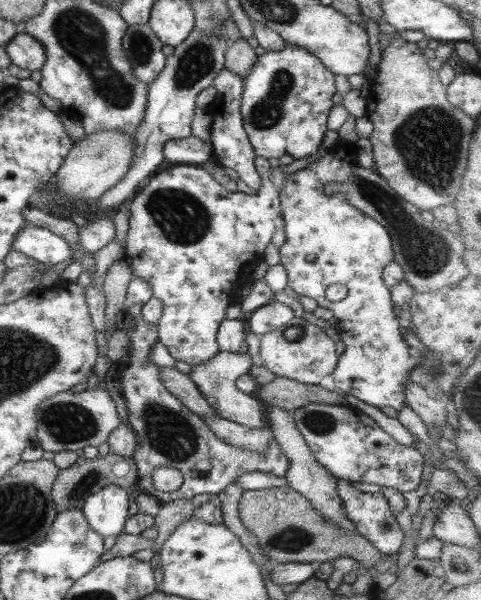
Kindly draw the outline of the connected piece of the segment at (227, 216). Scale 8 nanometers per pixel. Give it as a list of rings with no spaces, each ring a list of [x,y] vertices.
[[[263,158],[263,188],[261,192],[244,193],[243,191],[231,192],[227,191],[219,183],[217,183],[211,175],[209,175],[204,169],[196,165],[175,165],[168,170],[161,171],[150,178],[148,184],[136,194],[133,200],[129,200],[129,216],[128,216],[128,229],[125,238],[125,249],[123,257],[126,263],[131,269],[133,277],[143,277],[149,287],[151,287],[151,296],[161,301],[161,316],[157,322],[157,336],[158,342],[165,346],[167,352],[175,359],[189,364],[189,366],[197,366],[197,364],[203,364],[207,362],[211,356],[215,356],[218,351],[218,345],[216,344],[216,332],[219,328],[219,323],[225,319],[225,310],[227,306],[230,306],[233,301],[233,297],[237,294],[237,284],[240,280],[250,277],[250,272],[253,268],[263,261],[263,252],[271,240],[271,234],[275,232],[275,229],[281,229],[283,226],[283,219],[281,217],[280,199],[278,198],[278,191],[271,182],[271,162],[268,159]]]

